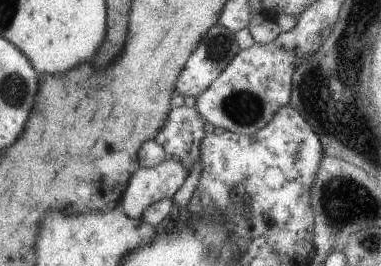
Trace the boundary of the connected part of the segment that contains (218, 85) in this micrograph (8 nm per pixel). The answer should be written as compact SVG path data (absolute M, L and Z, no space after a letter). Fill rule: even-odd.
M254 41L249 48L239 49L222 72L190 101L191 105L204 124L209 123L234 134L251 135L268 124L280 106L288 105L290 76L294 68L294 50Z

